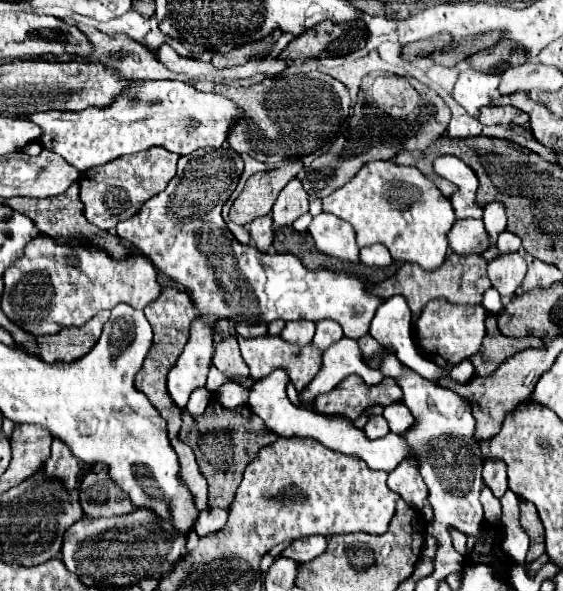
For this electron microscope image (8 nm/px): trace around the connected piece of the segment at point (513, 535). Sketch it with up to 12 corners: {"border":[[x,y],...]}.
{"border":[[506,491],[502,501],[502,549],[524,563],[528,535],[518,523],[518,497]]}

